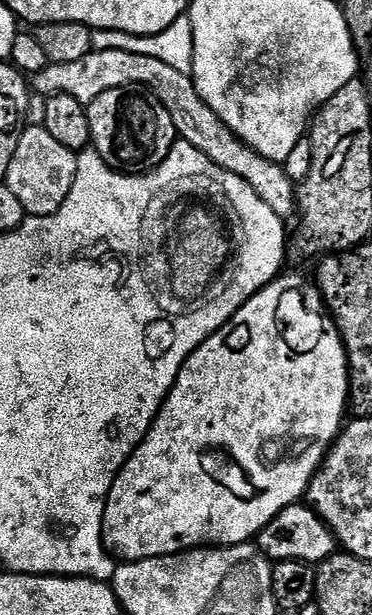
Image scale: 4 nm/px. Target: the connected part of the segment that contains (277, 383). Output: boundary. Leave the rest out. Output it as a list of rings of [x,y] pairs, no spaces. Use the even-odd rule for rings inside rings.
[[[281,274],[273,283],[250,297],[234,313],[234,317],[224,327],[210,336],[194,354],[189,357],[183,369],[178,373],[172,392],[166,397],[162,409],[156,414],[156,420],[146,437],[134,449],[126,465],[118,473],[110,489],[104,514],[104,545],[109,552],[115,553],[121,560],[149,559],[163,555],[178,555],[181,551],[193,549],[211,549],[213,547],[233,547],[239,543],[255,540],[268,522],[282,509],[301,502],[308,494],[312,478],[324,463],[324,456],[340,436],[345,426],[344,410],[350,407],[350,372],[348,353],[344,348],[344,339],[336,327],[331,314],[326,313],[326,304],[320,294],[320,288],[311,278],[303,279],[300,275]]]

